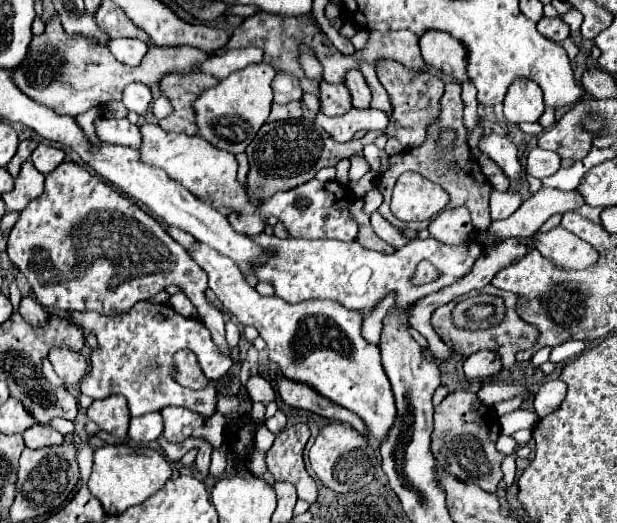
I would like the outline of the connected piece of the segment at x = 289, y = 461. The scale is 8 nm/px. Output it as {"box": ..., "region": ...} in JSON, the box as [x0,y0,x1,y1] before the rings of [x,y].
{"box":[267,422,317,504],"region":[[[307,422],[293,424],[293,426],[285,428],[283,432],[279,432],[275,436],[273,446],[267,450],[267,468],[269,468],[269,472],[273,474],[275,480],[291,482],[297,488],[297,496],[301,500],[305,500],[309,504],[315,504],[317,502],[317,486],[315,486],[315,480],[307,474],[305,464],[303,464],[303,448],[305,448],[307,440],[309,440],[309,426],[307,426]]]}

